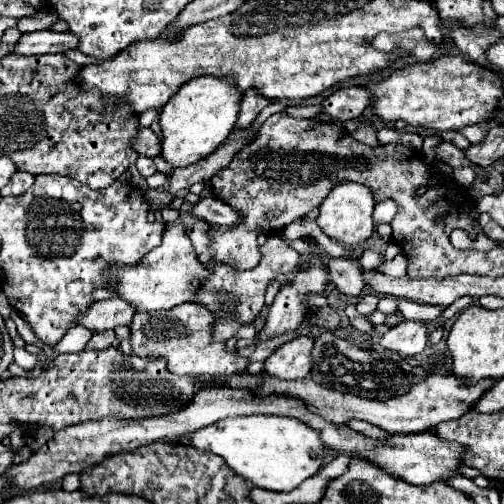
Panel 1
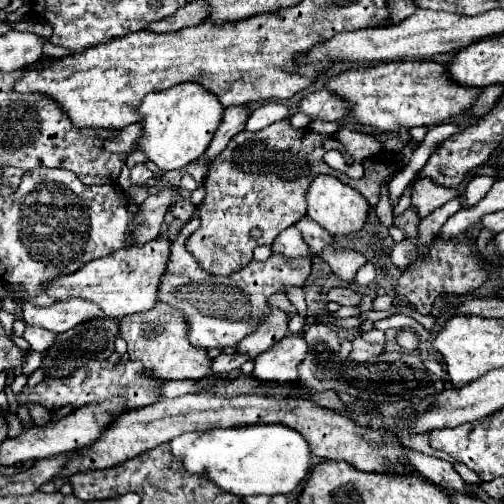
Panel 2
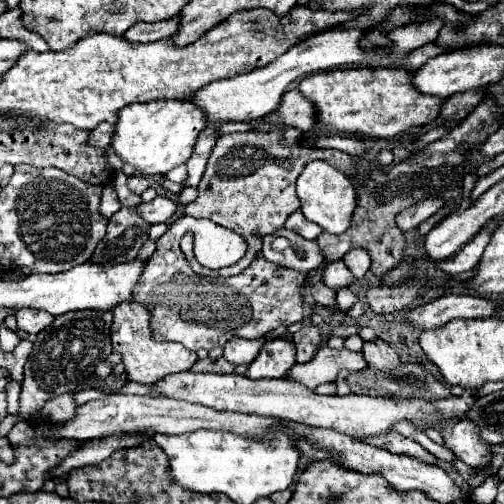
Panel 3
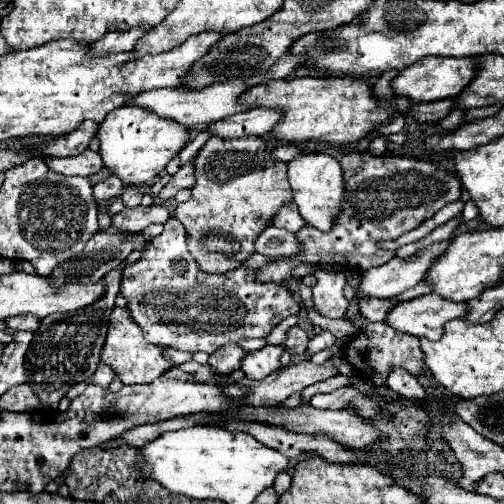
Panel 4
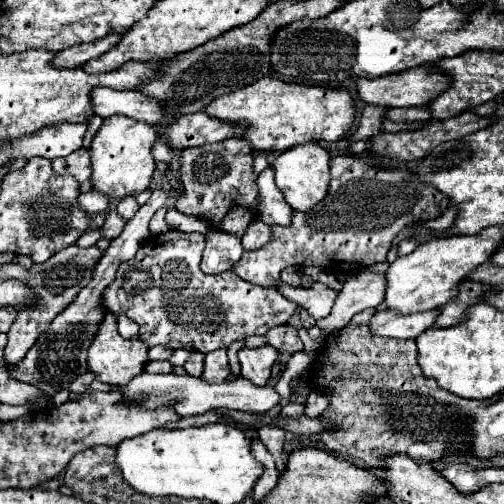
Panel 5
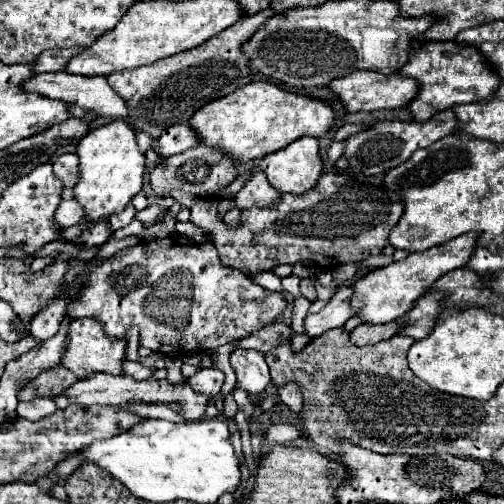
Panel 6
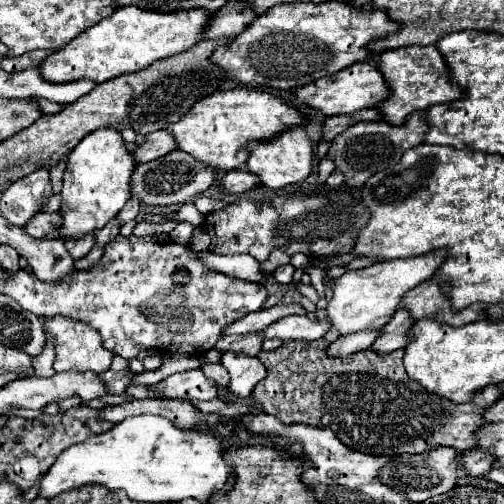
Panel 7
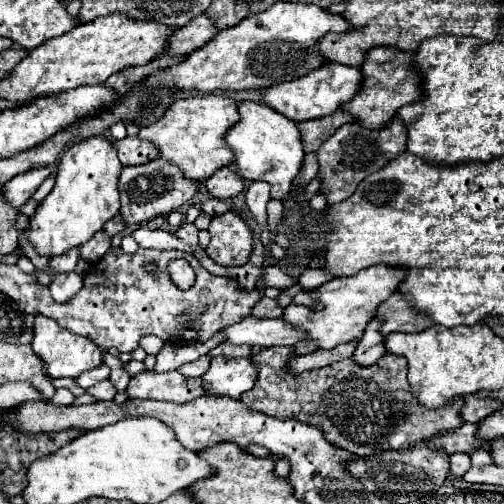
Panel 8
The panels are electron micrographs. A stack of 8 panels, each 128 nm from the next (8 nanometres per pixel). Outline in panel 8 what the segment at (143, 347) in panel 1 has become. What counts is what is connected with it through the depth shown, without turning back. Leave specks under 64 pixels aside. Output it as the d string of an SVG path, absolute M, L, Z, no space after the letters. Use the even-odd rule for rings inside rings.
M38 314L34 318L32 350L46 364L48 374L52 378L64 378L64 376L78 378L82 372L102 364L102 352L100 352L100 348L92 340L88 340L86 336L78 336L78 334L72 334L72 332L60 328L52 318L42 316L42 314Z

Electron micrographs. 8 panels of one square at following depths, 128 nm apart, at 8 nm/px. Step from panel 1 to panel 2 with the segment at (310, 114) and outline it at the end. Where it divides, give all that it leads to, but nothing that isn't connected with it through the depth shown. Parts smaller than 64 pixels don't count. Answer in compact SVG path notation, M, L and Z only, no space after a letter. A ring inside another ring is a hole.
M262 104L262 106L258 106L252 114L250 114L250 118L246 120L246 130L262 130L262 128L266 128L266 126L270 126L270 124L274 124L274 122L278 122L278 120L284 120L284 118L288 118L290 116L290 112L288 112L288 108L286 106L282 106L282 104Z

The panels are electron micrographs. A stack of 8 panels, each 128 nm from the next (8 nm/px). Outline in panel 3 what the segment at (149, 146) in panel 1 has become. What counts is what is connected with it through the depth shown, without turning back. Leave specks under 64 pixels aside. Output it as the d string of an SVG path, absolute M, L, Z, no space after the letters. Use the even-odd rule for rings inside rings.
M102 122L102 124L98 124L98 126L90 132L88 144L90 144L90 146L94 146L94 148L108 148L110 134L112 134L112 124Z

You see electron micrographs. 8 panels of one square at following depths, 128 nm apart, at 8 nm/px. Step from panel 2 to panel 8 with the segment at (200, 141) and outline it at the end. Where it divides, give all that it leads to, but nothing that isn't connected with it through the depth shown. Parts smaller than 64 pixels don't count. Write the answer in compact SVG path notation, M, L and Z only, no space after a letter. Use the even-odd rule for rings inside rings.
M104 136L84 138L64 152L52 192L38 204L36 212L30 216L28 228L22 230L40 256L58 256L70 248L82 246L118 214L120 196L116 184L120 168L122 164L116 150Z

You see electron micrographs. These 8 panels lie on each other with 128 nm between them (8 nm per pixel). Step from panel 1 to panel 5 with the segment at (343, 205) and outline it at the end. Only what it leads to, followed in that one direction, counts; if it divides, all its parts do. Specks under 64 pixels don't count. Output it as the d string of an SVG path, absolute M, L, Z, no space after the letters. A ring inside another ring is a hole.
M306 142L306 144L300 144L300 146L288 148L286 152L282 152L272 162L272 168L276 172L276 186L282 190L286 202L294 210L310 210L328 192L330 156L318 142Z

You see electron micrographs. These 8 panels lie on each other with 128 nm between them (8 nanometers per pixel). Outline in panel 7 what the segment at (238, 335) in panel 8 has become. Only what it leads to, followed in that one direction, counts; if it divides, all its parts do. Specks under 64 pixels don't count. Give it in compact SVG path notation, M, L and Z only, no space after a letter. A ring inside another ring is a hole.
M284 316L276 320L274 324L266 326L264 330L256 332L258 338L268 340L268 338L278 338L282 342L286 340L302 340L302 342L312 342L320 340L328 332L328 320L310 320L308 316Z

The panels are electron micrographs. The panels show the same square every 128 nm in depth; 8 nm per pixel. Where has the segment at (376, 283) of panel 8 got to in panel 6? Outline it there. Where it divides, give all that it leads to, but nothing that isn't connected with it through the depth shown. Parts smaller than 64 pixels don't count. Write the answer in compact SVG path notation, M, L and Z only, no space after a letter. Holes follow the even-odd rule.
M472 232L462 234L450 240L448 244L434 246L420 254L418 252L408 254L404 260L366 272L362 278L358 278L352 284L352 290L354 290L350 296L352 314L358 316L364 324L384 324L384 322L398 320L400 316L404 316L404 312L408 312L408 308L412 308L414 300L424 294L424 288L428 288L432 280L436 280L444 272L464 266L464 260L468 260L468 256L472 254L474 242L476 242L476 236L472 236Z

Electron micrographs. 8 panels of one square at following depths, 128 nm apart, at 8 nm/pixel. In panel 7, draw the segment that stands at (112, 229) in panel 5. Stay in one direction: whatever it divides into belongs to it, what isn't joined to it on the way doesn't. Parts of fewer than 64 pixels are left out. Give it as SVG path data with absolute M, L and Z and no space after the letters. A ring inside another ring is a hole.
M84 236L84 240L72 240L72 244L66 244L72 260L84 258L92 250L92 246L94 246L94 236Z

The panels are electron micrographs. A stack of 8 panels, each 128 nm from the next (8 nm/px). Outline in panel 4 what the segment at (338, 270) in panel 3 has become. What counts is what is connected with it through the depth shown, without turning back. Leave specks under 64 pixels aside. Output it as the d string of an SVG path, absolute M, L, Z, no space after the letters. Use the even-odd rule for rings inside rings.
M316 268L316 286L312 288L314 310L326 318L342 318L344 308L348 308L348 300L342 294L346 284L346 276L336 268Z

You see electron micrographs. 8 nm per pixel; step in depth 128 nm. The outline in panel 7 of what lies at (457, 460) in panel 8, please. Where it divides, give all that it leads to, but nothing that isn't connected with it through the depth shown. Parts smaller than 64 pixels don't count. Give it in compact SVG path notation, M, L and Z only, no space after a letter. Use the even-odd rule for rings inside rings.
M470 450L470 452L462 452L460 454L460 462L462 462L462 468L466 470L466 474L470 476L480 476L484 472L488 472L492 468L492 460L494 456L490 454L480 454L478 450Z

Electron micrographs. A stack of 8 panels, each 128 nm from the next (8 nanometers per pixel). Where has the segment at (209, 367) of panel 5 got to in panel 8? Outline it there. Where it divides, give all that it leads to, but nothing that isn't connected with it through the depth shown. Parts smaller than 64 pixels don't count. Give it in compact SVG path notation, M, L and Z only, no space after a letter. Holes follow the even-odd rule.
M144 370L130 378L126 388L128 398L148 398L184 404L204 394L200 388L200 378L186 378L180 372L150 372Z

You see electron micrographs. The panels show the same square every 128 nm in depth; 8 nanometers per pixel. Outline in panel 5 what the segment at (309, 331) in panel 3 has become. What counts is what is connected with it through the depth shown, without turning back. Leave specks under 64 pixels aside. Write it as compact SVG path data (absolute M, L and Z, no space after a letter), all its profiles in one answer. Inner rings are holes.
M280 324L278 328L272 328L272 332L266 334L266 342L274 346L280 354L292 354L296 350L302 350L302 342L296 334L296 328L290 324Z

